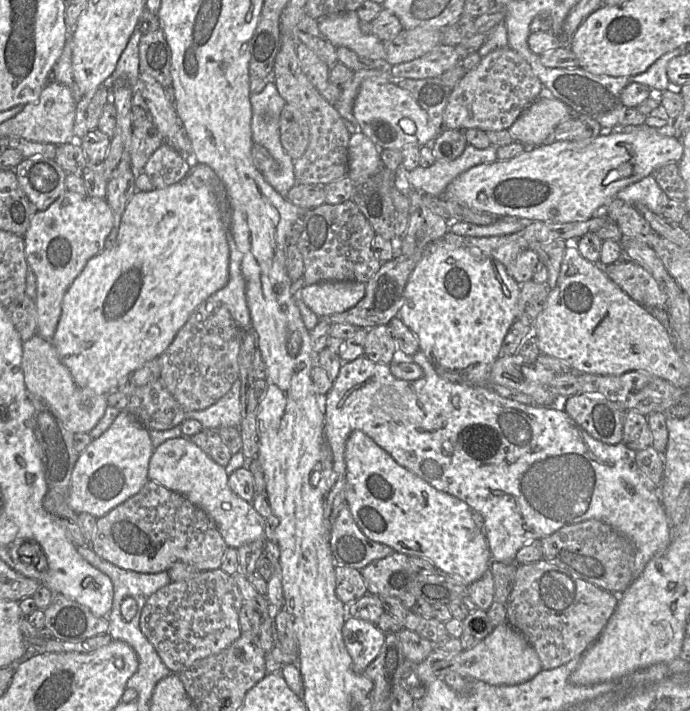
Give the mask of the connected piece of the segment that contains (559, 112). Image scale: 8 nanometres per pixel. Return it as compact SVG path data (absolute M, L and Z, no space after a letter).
M543 86L542 96L523 111L508 131L525 147L540 146L546 144L555 128L570 116L569 107L548 95Z

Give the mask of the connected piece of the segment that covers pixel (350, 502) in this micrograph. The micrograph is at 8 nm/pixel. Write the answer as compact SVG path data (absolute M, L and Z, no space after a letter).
M354 430L348 437L345 447L345 463L346 463L346 493L345 503L349 506L353 519L356 524L369 539L388 545L394 549L395 552L405 554L409 557L421 557L429 560L436 569L458 579L463 584L469 586L473 582L479 580L490 569L492 556L487 544L486 537L481 532L473 519L473 512L471 508L463 501L439 492L417 477L411 471L398 464L394 458L383 448L381 448L371 437L360 430Z

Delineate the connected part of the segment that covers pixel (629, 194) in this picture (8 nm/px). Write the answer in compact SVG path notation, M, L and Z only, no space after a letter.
M654 176L627 186L617 194L617 198L629 205L644 205L661 217L664 217L663 210L669 201Z

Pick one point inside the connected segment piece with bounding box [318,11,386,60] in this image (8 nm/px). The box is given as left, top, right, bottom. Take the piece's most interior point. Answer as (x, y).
(343, 29)

